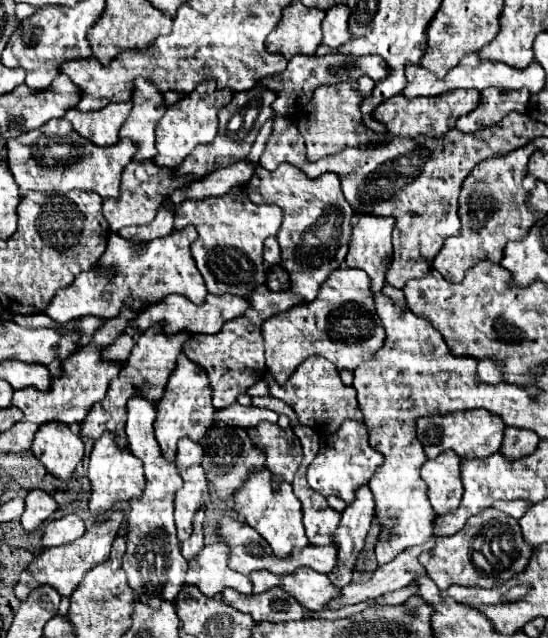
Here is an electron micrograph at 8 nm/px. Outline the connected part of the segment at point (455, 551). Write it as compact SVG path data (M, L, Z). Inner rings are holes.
M484 509L476 517L470 517L468 525L456 535L436 537L436 549L422 553L420 563L440 589L448 589L450 585L496 587L514 573L520 573L528 565L530 555L532 547L524 541L518 521L498 509Z

